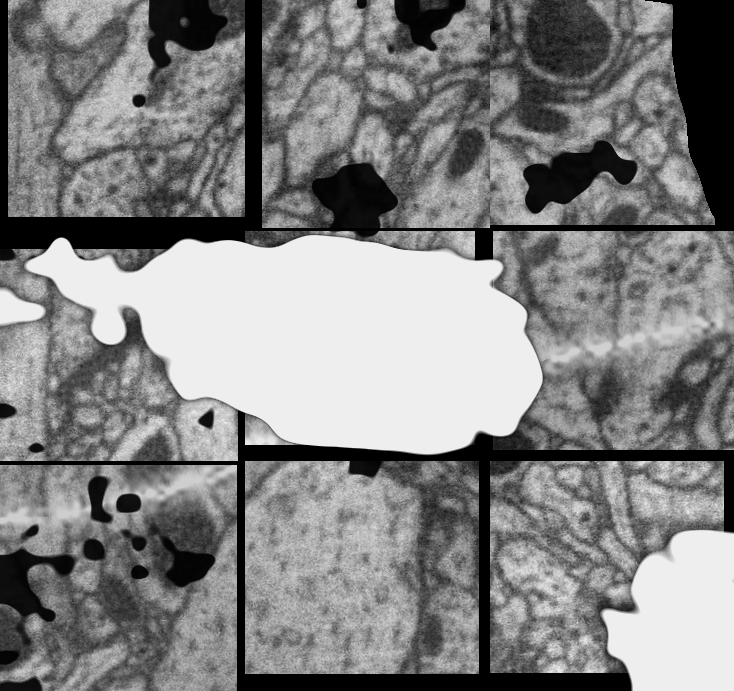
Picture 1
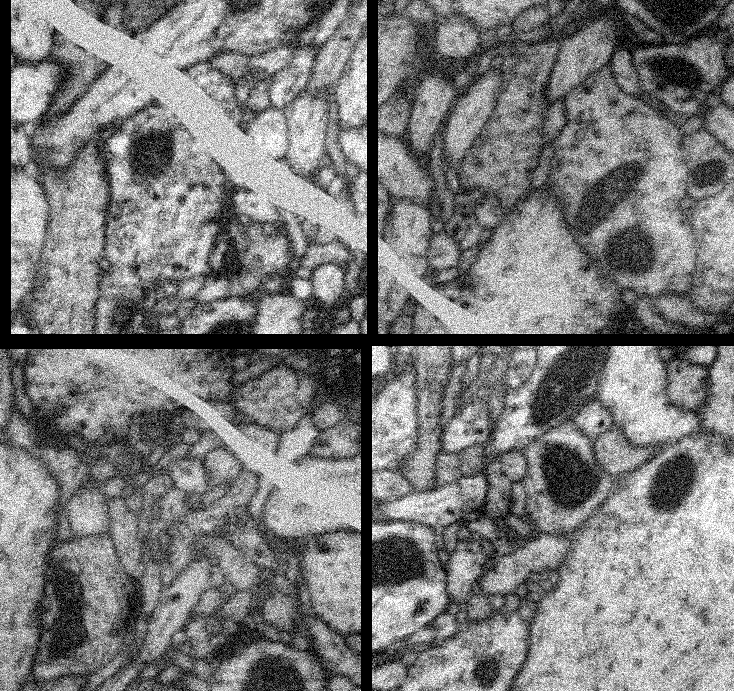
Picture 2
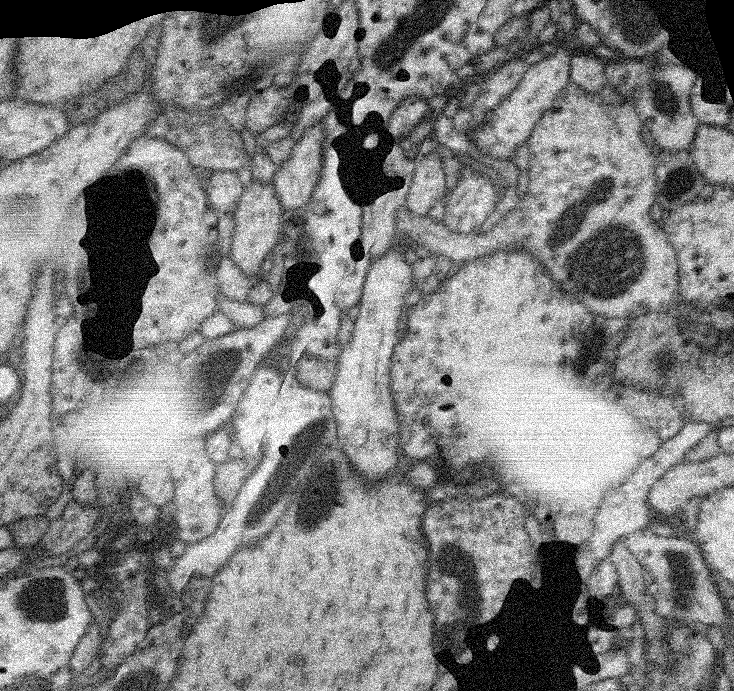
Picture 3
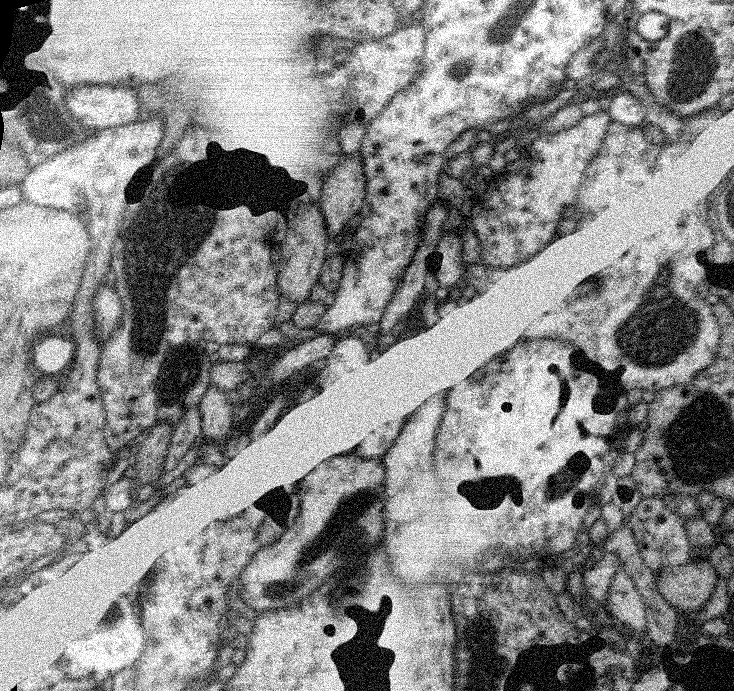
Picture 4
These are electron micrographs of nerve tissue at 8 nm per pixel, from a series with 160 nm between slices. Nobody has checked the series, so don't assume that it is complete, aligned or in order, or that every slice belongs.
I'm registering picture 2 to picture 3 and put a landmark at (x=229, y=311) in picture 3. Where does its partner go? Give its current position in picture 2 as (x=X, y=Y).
(x=246, y=273)

